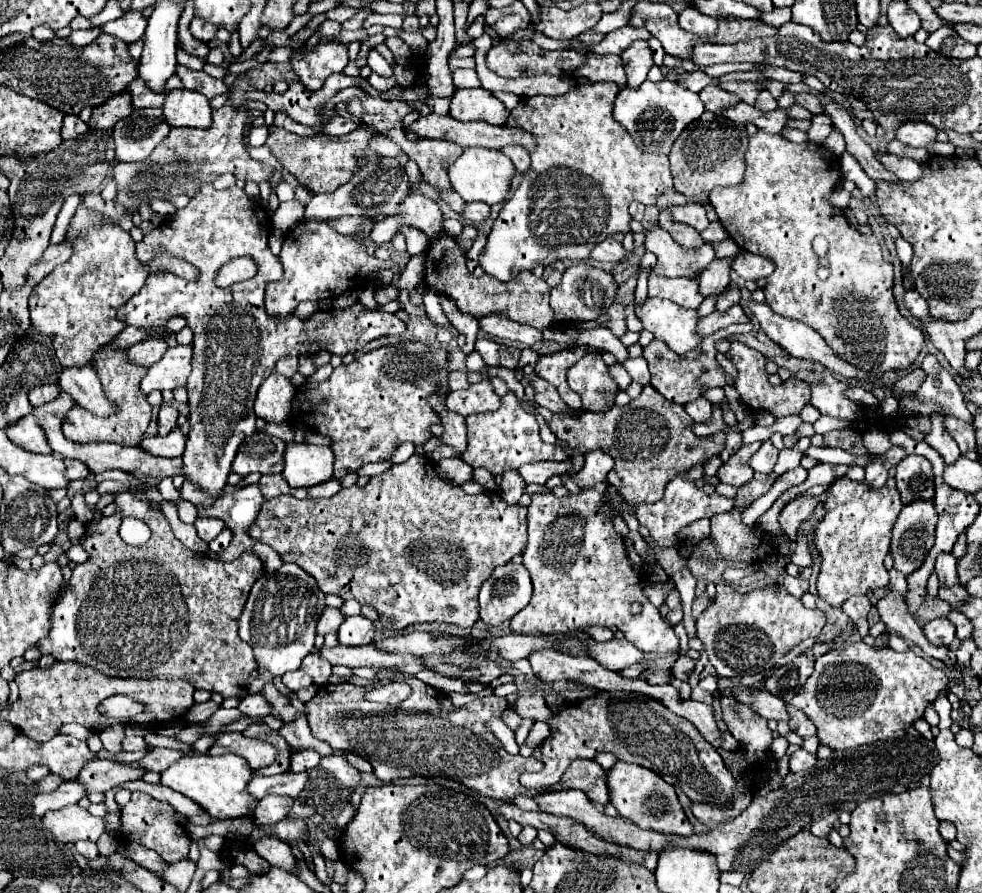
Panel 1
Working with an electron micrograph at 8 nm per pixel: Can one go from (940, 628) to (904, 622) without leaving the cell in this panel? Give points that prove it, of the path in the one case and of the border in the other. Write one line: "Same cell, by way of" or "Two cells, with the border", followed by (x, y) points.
Two cells, with the border (923, 628), (923, 634), (926, 636), (927, 642), (931, 643), (931, 646), (944, 646), (948, 649)

